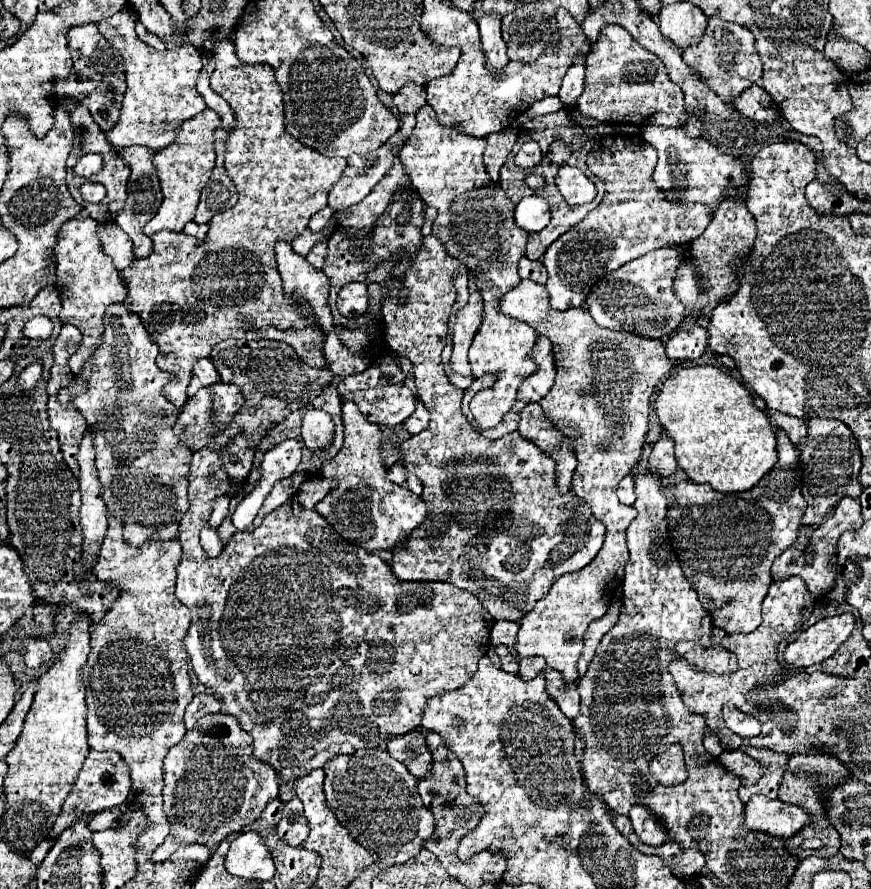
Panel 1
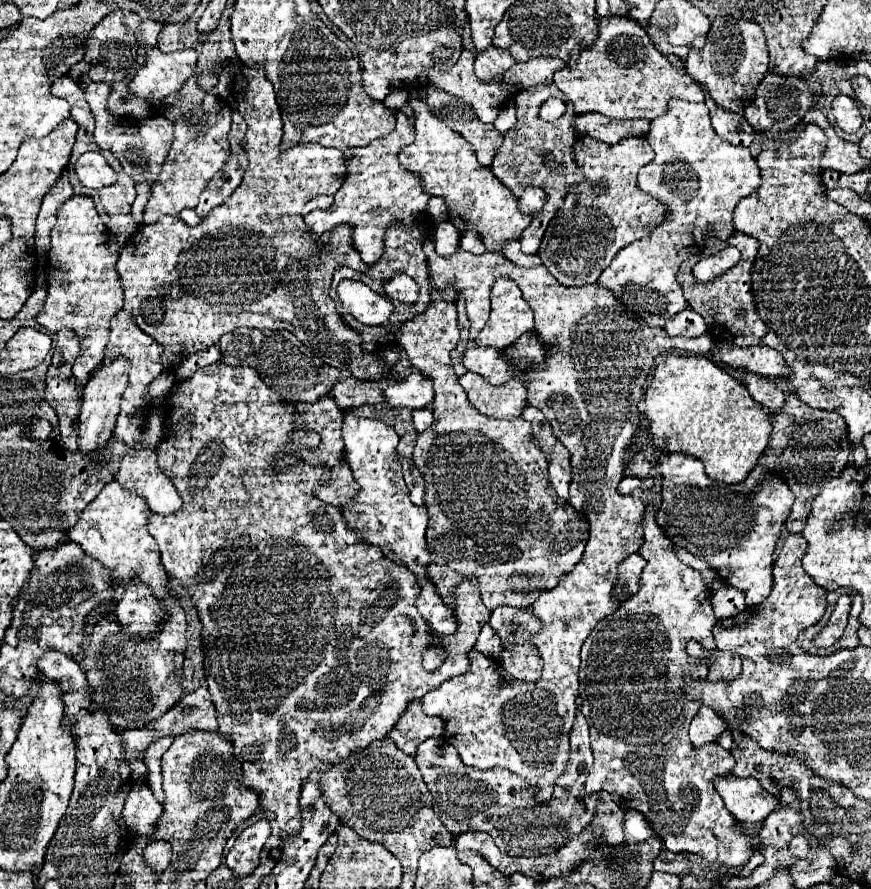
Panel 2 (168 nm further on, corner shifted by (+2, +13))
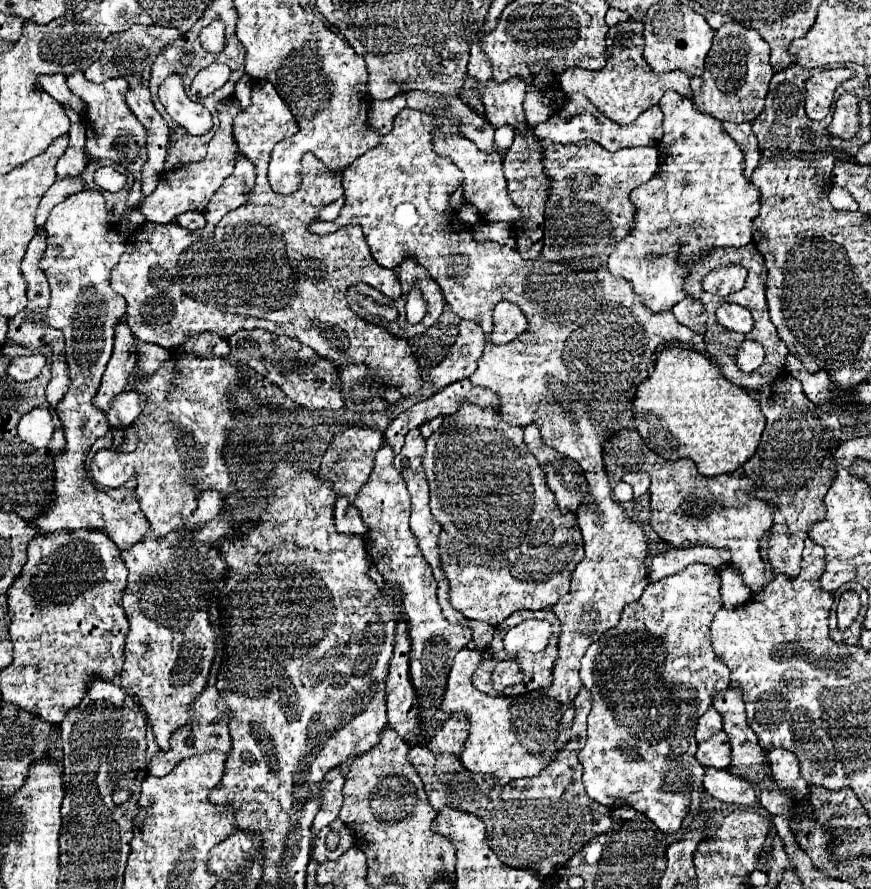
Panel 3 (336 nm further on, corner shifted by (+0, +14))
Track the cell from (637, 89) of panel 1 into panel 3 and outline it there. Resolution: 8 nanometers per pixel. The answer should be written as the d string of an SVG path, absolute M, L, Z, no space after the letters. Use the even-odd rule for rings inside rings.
M636 20L618 22L608 30L606 36L606 66L602 70L566 70L560 76L560 88L566 96L584 94L604 116L608 116L616 124L632 124L644 110L658 104L666 90L676 90L682 96L690 96L690 80L682 72L666 72L662 76L654 76L652 68L644 62L644 24Z

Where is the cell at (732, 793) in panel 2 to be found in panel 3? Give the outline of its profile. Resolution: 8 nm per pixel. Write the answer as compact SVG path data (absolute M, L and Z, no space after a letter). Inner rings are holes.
M706 768L704 774L704 788L710 796L720 802L736 804L736 806L756 806L758 794L748 780L742 780L728 770Z

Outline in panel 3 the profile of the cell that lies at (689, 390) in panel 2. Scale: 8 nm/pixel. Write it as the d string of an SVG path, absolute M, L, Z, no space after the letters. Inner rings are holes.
M688 348L662 350L654 372L638 386L634 424L646 446L666 460L690 458L702 476L736 472L758 448L766 418L746 390L726 380L704 354Z

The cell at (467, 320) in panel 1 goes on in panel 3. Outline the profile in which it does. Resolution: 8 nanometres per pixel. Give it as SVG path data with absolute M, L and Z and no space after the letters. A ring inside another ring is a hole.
M410 108L400 110L394 118L392 132L388 132L376 148L358 156L358 160L354 160L354 164L350 164L342 172L346 202L342 206L340 216L332 222L314 220L314 224L310 224L310 232L328 234L330 224L340 224L340 220L344 220L344 224L358 224L364 230L370 252L380 266L396 268L404 260L404 256L414 256L418 264L422 264L438 282L450 310L460 318L470 318L478 322L486 334L492 332L493 309L498 300L506 298L518 304L524 316L528 318L528 330L518 336L518 342L508 342L506 346L494 346L488 342L476 372L470 376L470 382L476 386L490 388L502 398L500 414L508 424L528 426L530 422L536 422L540 426L542 440L550 448L582 464L588 482L588 496L586 500L582 500L576 512L576 522L582 530L586 556L572 574L570 592L550 608L560 620L560 642L558 660L554 664L554 682L550 684L550 688L540 688L538 692L490 698L472 684L472 674L484 660L482 652L462 648L454 658L448 676L448 686L440 704L444 712L468 712L470 728L466 744L460 752L462 764L472 773L490 773L498 778L500 784L506 785L515 779L538 776L542 768L554 762L558 752L566 746L566 742L570 740L570 726L574 720L574 698L582 688L578 676L580 658L586 654L588 646L600 638L602 632L614 628L620 622L624 606L628 602L636 602L648 584L648 540L644 534L644 526L632 520L624 506L612 498L614 494L610 486L610 476L604 466L602 448L604 442L610 440L610 436L614 436L614 432L630 428L634 424L632 402L638 384L642 384L650 374L648 370L654 362L654 350L672 340L692 342L694 332L678 324L672 312L650 314L640 302L640 298L634 294L630 282L620 276L608 274L606 266L600 266L594 272L576 272L562 264L550 262L544 256L538 256L536 260L524 260L516 250L508 246L490 242L476 244L470 230L456 218L454 210L450 210L448 206L448 196L460 186L464 174L454 166L454 162L434 154L430 140L436 126L440 124L430 114Z

